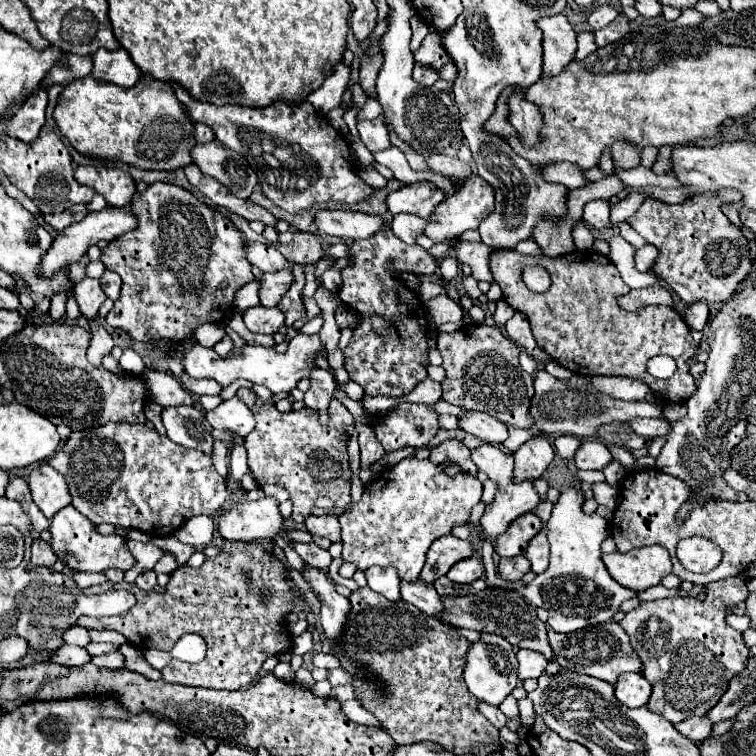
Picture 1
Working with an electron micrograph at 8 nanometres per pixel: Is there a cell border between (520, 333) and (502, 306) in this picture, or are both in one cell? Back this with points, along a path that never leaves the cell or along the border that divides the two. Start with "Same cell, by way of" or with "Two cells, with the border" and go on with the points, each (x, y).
Two cells, with the border (503, 328), (504, 325), (513, 317), (513, 314), (515, 314), (516, 311)

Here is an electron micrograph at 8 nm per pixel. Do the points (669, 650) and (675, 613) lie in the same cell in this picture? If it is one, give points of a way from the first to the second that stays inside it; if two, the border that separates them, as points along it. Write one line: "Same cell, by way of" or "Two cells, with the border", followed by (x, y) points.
Same cell, by way of (674, 632)

